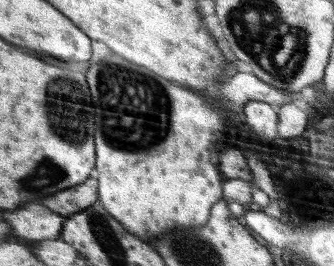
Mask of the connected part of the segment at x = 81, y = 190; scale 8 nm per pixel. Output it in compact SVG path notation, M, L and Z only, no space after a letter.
M86 179L77 186L59 191L54 195L41 199L40 205L46 206L54 213L67 217L93 205L100 198L99 181Z

